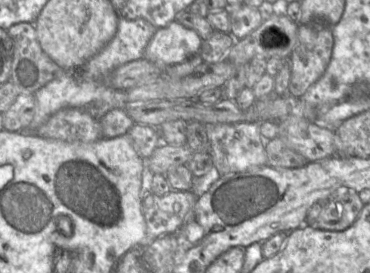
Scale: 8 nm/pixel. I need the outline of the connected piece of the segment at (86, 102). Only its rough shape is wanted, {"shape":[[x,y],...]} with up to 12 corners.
{"shape":[[118,19],[113,39],[80,69],[34,93],[26,131],[77,108],[100,120],[128,103],[106,80],[144,58],[157,28]]}

